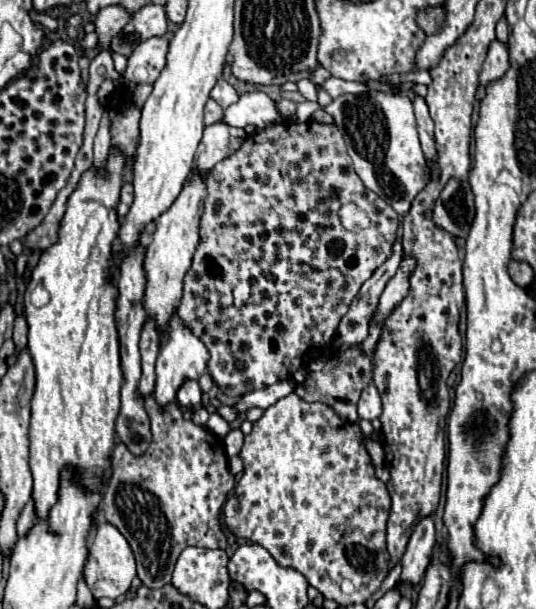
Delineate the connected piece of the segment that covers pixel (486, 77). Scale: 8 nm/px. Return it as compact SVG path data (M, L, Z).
M500 41L490 43L488 49L488 57L482 65L482 73L480 73L480 85L476 91L476 101L482 101L482 95L486 95L486 87L490 83L494 83L494 79L502 79L502 75L506 75L510 63L508 63L508 49L506 45L502 45Z

